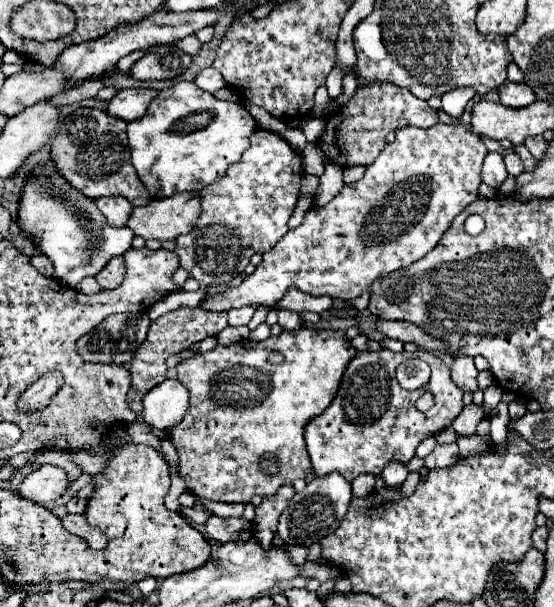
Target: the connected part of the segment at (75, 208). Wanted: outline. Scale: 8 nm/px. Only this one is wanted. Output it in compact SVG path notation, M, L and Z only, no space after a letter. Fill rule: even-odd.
M52 161L36 165L30 181L22 191L18 211L22 231L32 243L54 263L54 277L70 287L76 287L84 277L96 275L112 257L126 253L132 247L134 233L128 227L110 227L104 217L96 213L96 205L88 197L80 197L68 183L56 173Z

